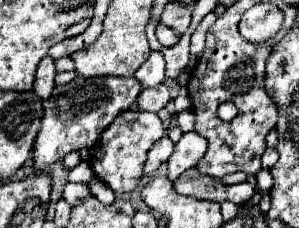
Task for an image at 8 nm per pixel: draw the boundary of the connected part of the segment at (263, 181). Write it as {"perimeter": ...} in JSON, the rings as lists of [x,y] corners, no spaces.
{"perimeter":[[[261,168],[261,170],[259,170],[255,188],[257,188],[257,192],[259,192],[259,194],[269,194],[269,190],[273,188],[273,176],[271,176],[271,172],[269,172],[269,170],[265,170],[265,168]]]}

